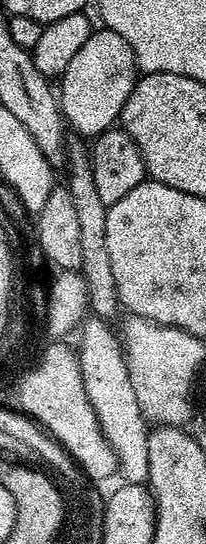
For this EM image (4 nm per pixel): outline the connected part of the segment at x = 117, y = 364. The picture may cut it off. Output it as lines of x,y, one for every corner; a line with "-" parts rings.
92,318
81,329
82,346
77,349
77,364
83,374
83,390
98,416
103,435
114,449
121,475
126,475
125,479
131,484
145,485
150,478
146,441
148,421
142,416
136,393
129,381
129,370
123,349
120,347
119,337
108,334
106,324
105,319

